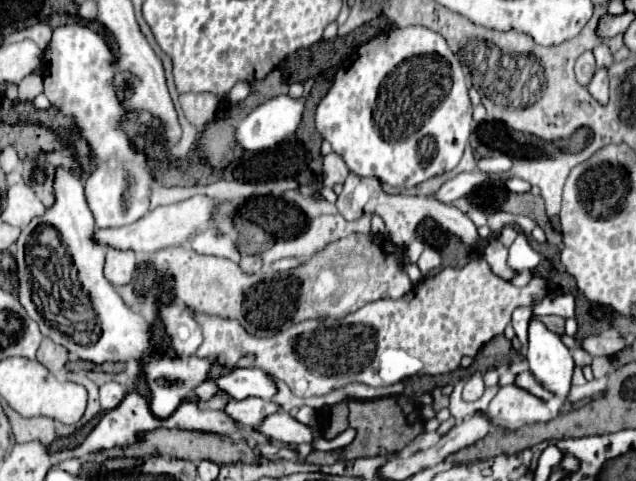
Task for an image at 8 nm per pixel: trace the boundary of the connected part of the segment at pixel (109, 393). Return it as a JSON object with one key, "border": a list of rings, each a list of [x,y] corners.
{"border":[[[105,382],[103,386],[99,386],[99,396],[101,396],[101,410],[107,412],[111,408],[115,408],[115,404],[119,404],[119,400],[123,400],[123,396],[127,394],[127,388],[119,382]]]}

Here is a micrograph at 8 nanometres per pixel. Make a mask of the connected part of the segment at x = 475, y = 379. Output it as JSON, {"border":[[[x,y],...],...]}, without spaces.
{"border":[[[473,374],[473,376],[467,380],[467,384],[465,384],[461,396],[463,396],[463,400],[473,402],[473,400],[479,400],[479,398],[481,398],[483,390],[485,390],[485,384],[483,384],[481,374]]]}

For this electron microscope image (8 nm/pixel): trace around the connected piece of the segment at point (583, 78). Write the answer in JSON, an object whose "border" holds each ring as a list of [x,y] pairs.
{"border":[[[585,52],[579,56],[577,64],[575,64],[575,76],[579,80],[579,84],[587,86],[591,82],[595,74],[595,58],[593,58],[593,52]]]}

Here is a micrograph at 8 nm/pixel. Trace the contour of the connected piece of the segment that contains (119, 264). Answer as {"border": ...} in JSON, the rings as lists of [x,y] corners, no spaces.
{"border":[[[109,248],[107,262],[105,262],[105,278],[113,286],[125,286],[133,280],[137,268],[137,258],[133,252],[119,252]]]}

